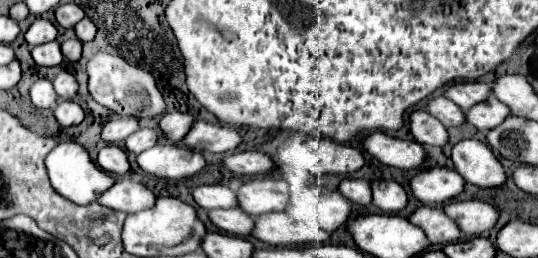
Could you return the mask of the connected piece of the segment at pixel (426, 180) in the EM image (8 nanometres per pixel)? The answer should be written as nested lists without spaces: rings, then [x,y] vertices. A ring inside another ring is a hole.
[[[430,168],[418,172],[410,182],[414,196],[426,206],[442,206],[450,202],[464,190],[464,184],[464,178],[456,170],[448,168]]]

